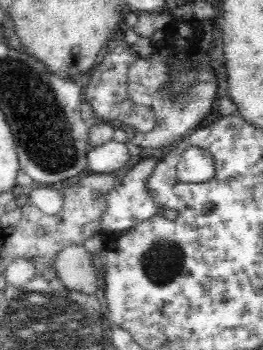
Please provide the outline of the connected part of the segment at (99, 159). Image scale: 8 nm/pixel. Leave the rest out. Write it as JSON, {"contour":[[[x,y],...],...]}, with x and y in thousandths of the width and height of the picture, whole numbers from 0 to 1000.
{"contour":[[[422,397],[414,406],[338,426],[327,434],[335,486],[357,497],[430,497],[490,469],[498,437],[479,409],[452,409]]]}

